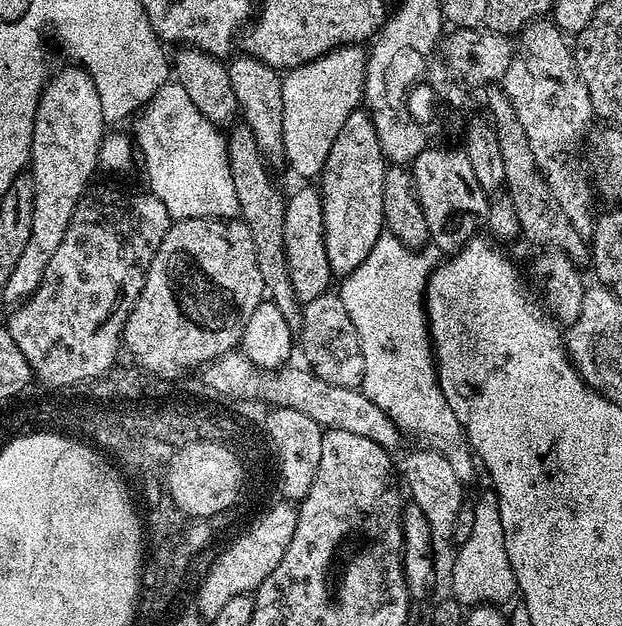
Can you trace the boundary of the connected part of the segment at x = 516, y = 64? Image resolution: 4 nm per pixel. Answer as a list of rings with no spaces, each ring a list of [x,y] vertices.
[[[553,19],[531,20],[517,33],[514,61],[508,66],[500,86],[508,102],[512,102],[512,110],[516,110],[520,126],[524,126],[532,158],[536,158],[536,166],[548,182],[552,198],[556,198],[560,210],[568,214],[568,222],[572,222],[574,229],[582,236],[589,237],[596,219],[594,213],[591,215],[594,210],[592,184],[587,179],[587,173],[585,176],[576,168],[566,167],[574,151],[581,146],[590,128],[590,120],[593,121],[595,115],[592,98],[588,98],[588,86],[584,86],[584,78],[580,78],[578,73],[567,33]]]

